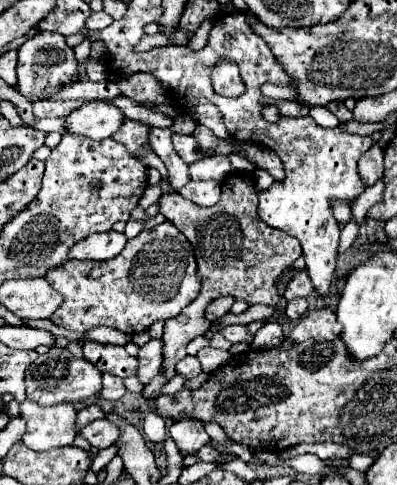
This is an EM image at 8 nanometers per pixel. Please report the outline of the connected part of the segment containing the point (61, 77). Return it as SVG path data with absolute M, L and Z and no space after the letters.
M38 32L34 38L26 40L18 50L18 90L28 100L38 100L40 96L52 98L62 86L78 80L80 76L78 68L80 64L74 56L74 50L66 44L62 34Z

